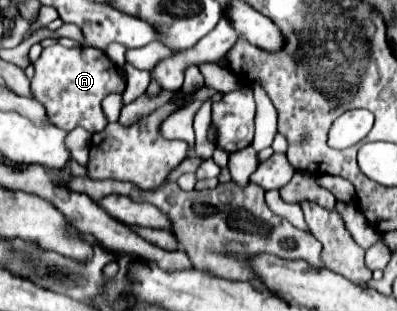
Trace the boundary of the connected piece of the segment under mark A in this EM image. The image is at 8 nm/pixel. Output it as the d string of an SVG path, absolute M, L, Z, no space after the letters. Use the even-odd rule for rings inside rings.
M61 44L43 48L39 60L35 62L35 76L31 82L51 124L63 130L81 126L89 132L101 132L101 128L107 126L101 110L103 98L107 94L121 94L127 88L123 72L107 58L103 50L89 46L65 48Z

